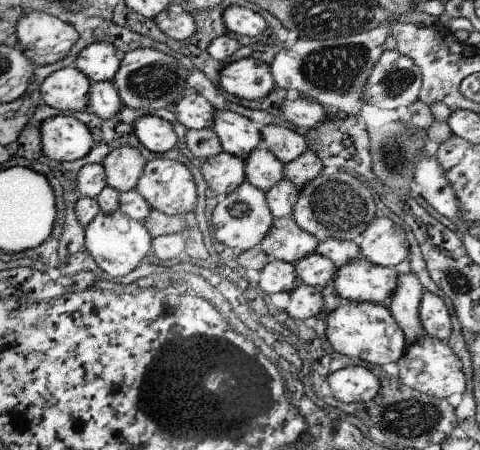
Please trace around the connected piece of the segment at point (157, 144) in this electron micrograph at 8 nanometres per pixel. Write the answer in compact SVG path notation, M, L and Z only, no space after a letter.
M147 113L135 120L133 132L149 152L165 154L177 142L177 135L168 121Z

